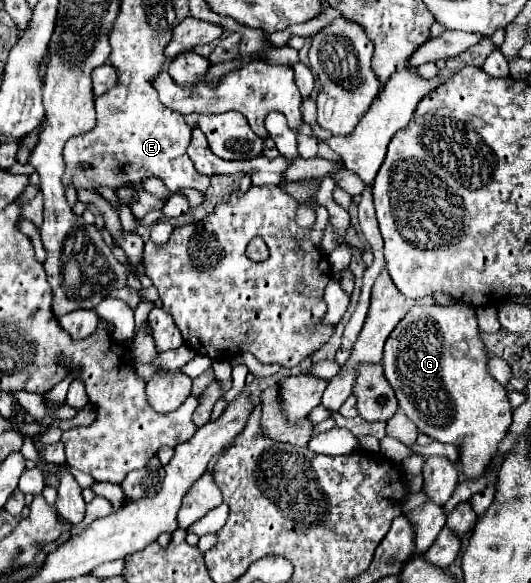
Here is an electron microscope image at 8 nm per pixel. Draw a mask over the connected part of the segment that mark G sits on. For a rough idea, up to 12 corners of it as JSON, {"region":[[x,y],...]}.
{"region":[[470,304],[414,306],[384,376],[466,480],[512,424]]}

